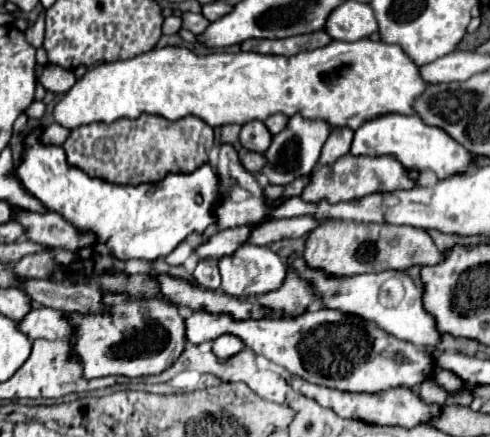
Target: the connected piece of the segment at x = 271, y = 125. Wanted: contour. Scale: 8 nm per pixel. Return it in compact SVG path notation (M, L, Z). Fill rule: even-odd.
M272 114L272 118L266 118L266 120L264 120L266 128L268 128L272 134L278 134L280 130L284 130L286 122L288 122L288 118L284 118L284 114Z

